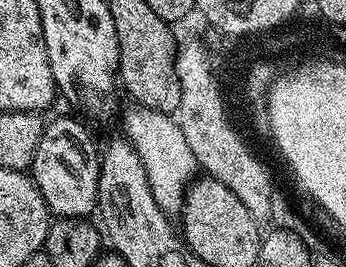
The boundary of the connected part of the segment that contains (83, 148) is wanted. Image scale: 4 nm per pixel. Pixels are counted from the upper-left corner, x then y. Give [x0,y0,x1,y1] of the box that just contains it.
[31,117,101,219]

